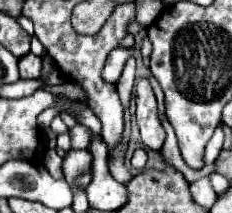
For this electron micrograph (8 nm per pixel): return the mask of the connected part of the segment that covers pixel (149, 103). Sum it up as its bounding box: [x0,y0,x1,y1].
[135,79,165,151]

